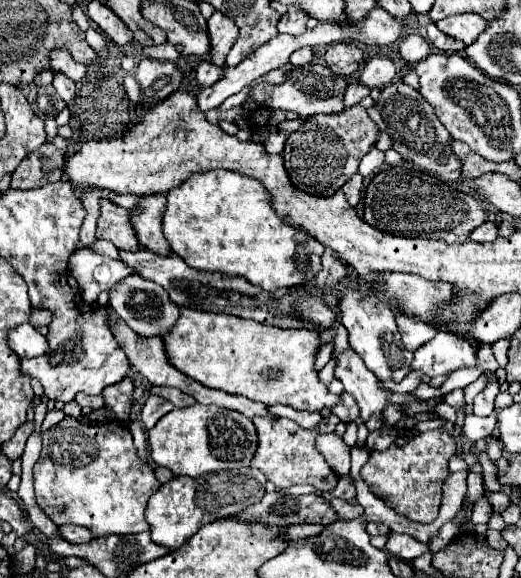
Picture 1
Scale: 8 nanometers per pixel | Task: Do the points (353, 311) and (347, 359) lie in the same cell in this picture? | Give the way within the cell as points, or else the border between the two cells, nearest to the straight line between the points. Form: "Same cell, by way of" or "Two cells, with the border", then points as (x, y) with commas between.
Two cells, with the border (339, 320), (347, 329), (349, 346), (362, 358), (364, 365), (381, 382)

